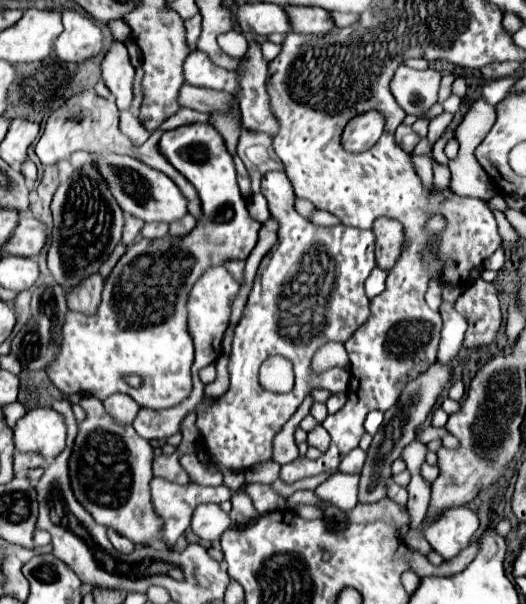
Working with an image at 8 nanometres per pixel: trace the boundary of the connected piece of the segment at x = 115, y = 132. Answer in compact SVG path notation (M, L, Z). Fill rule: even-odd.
M80 91L76 95L72 95L58 111L54 111L44 127L42 137L36 143L36 155L40 157L42 165L52 165L60 159L68 159L74 151L88 151L88 153L122 153L122 155L130 155L140 159L142 163L166 173L182 191L182 195L188 199L188 211L198 219L200 215L200 205L198 205L198 193L196 189L158 153L158 141L156 141L156 133L152 133L152 137L148 139L148 143L144 147L134 147L132 141L120 133L118 129L118 109L116 103L110 99L104 99L100 95L96 95L94 91Z

